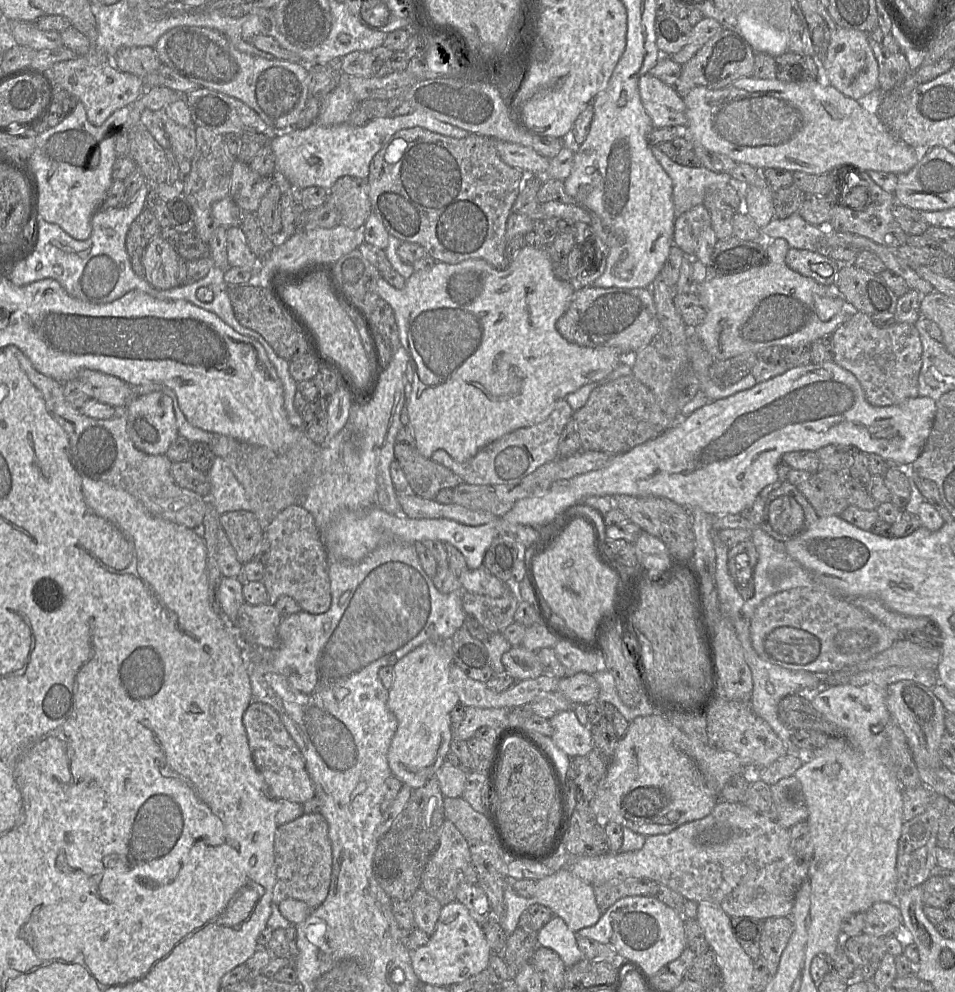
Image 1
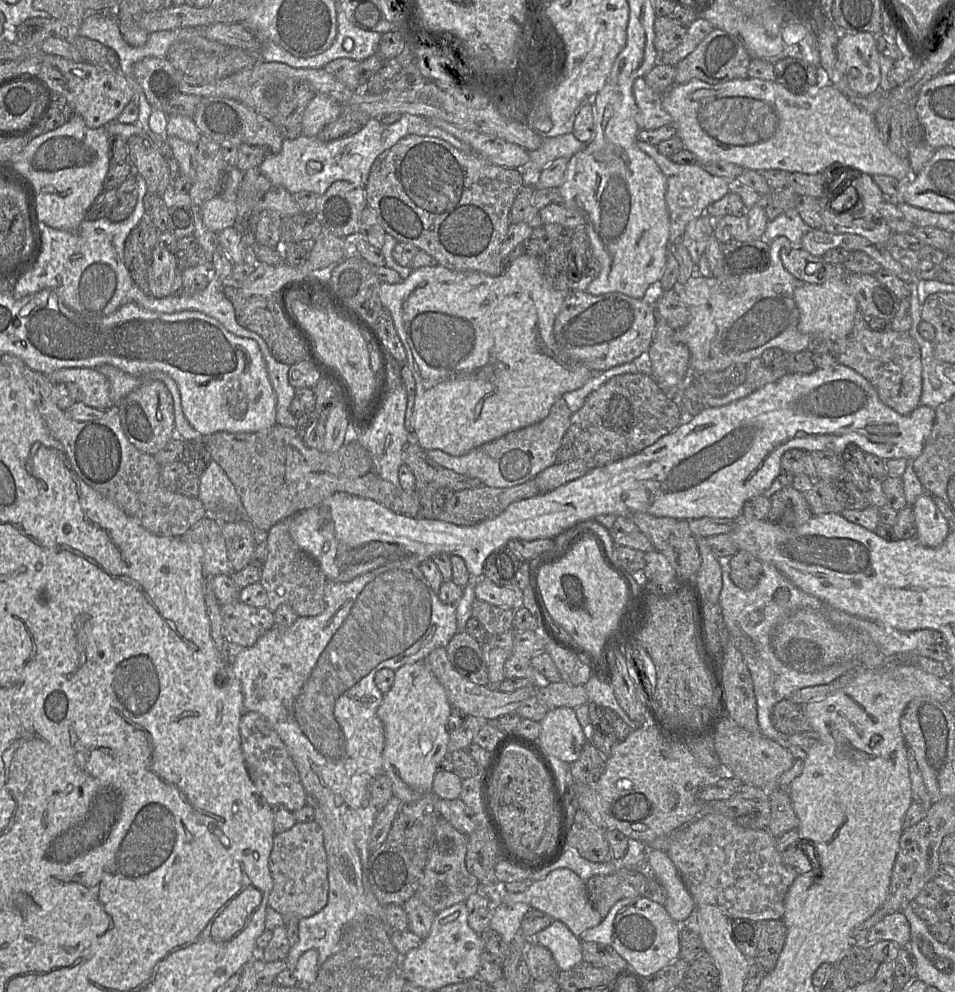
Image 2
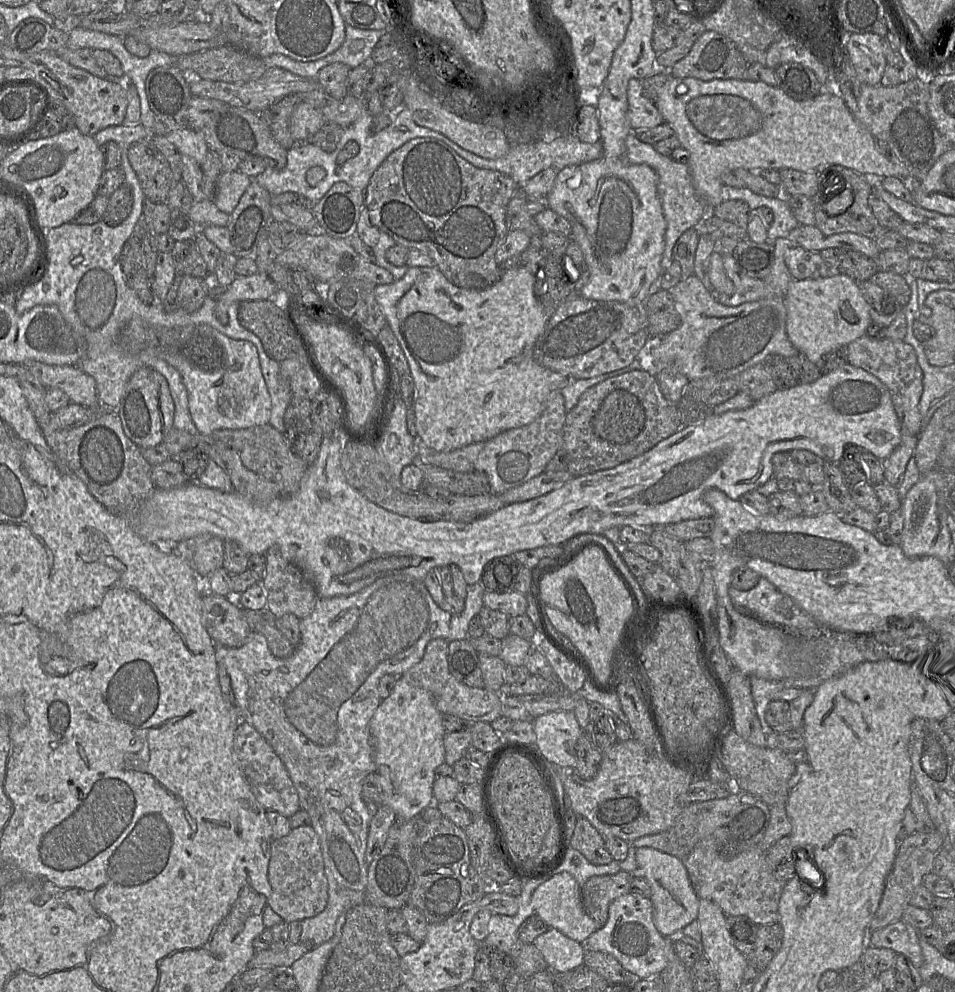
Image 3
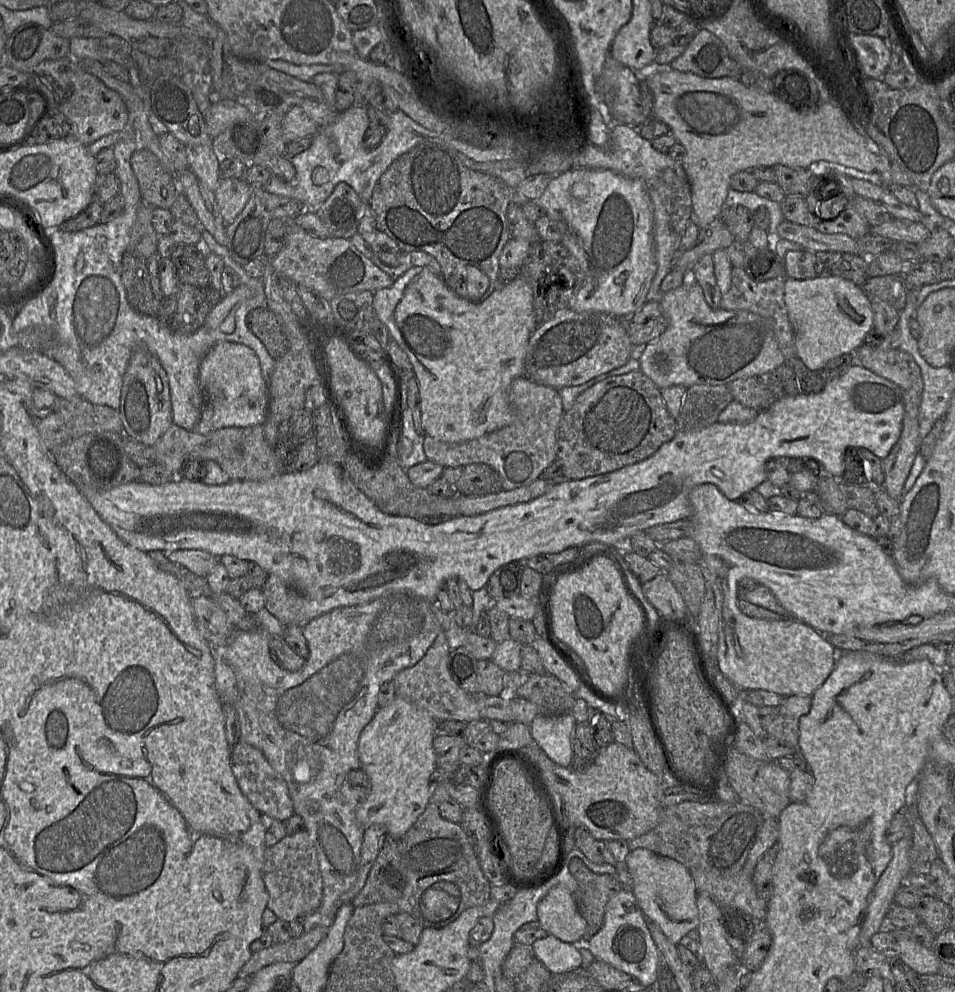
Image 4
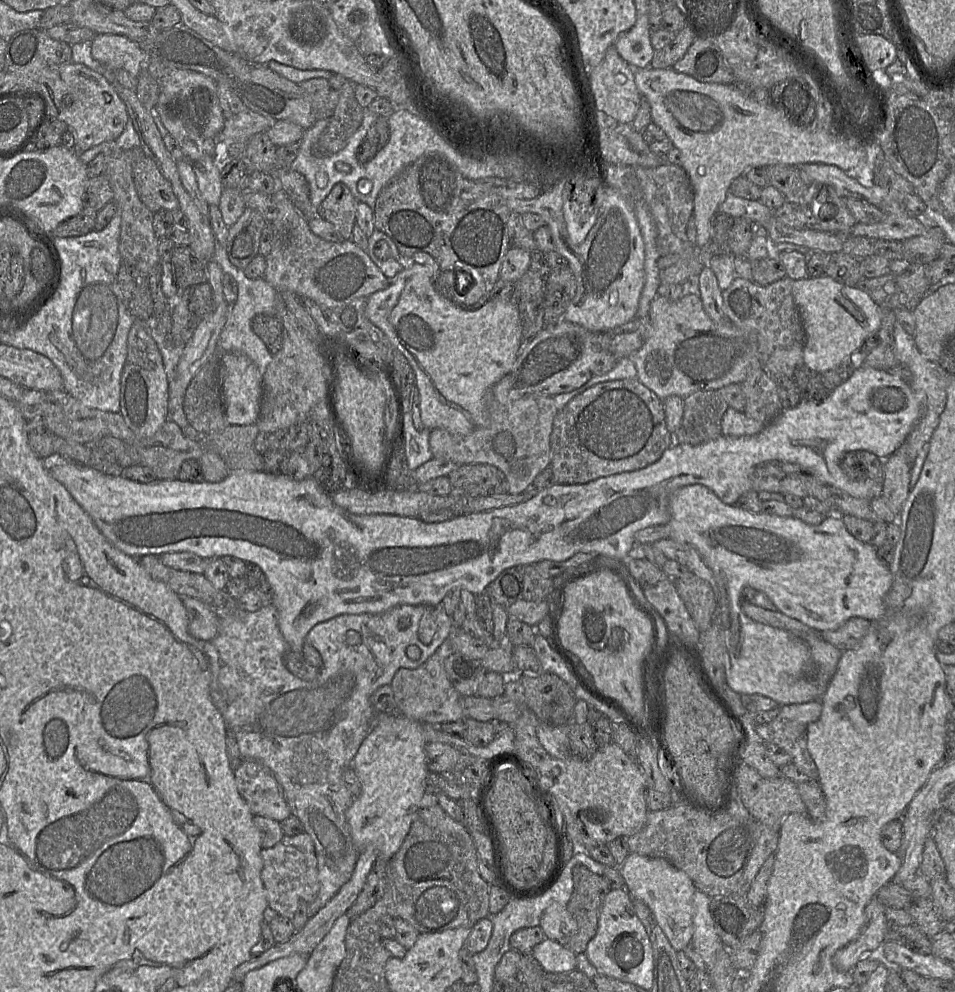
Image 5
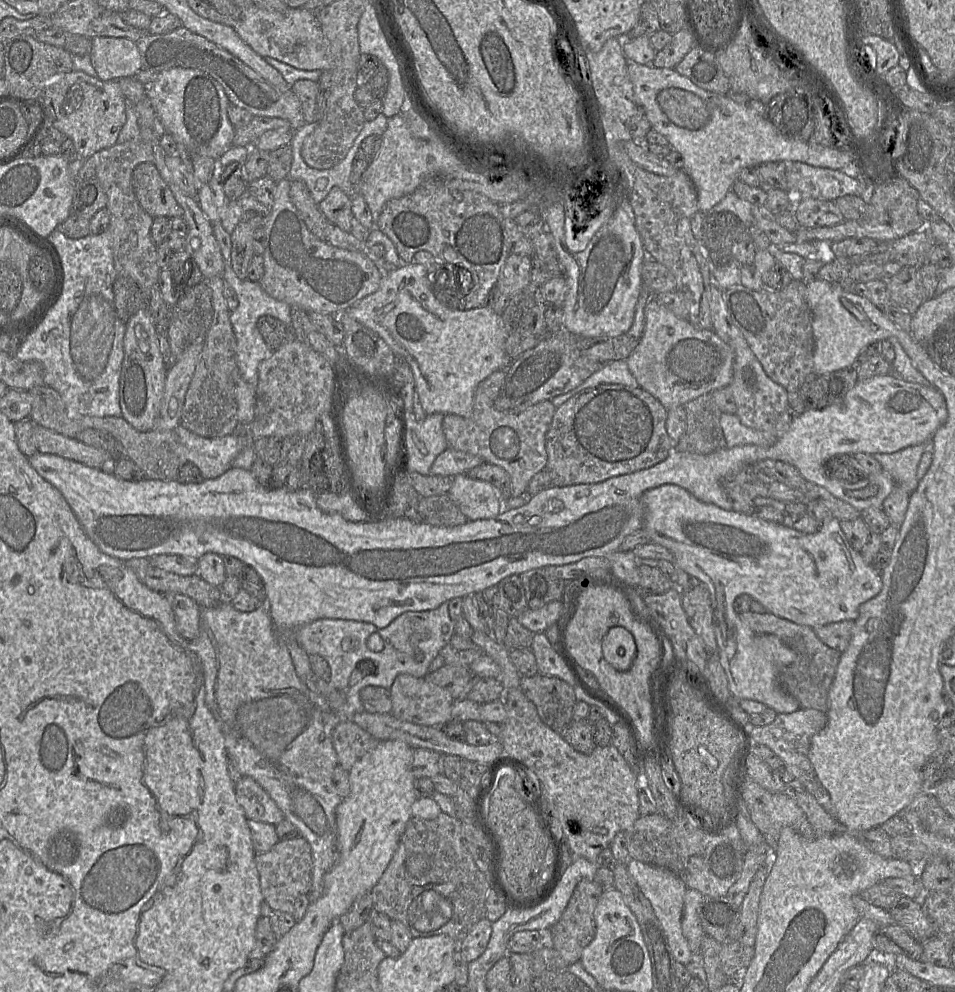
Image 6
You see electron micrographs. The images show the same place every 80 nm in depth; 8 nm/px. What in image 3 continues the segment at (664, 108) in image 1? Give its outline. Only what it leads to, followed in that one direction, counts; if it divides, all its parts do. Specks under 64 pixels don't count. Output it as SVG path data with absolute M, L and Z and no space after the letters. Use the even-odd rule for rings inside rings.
M632 78L627 87L627 119L632 130L654 128L664 119L655 103L643 94L641 81Z

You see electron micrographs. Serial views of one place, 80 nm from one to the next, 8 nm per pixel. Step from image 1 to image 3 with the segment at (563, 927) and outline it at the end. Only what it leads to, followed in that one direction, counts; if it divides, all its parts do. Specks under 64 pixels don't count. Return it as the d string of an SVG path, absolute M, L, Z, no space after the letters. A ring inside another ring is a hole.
M549 928L539 935L533 944L553 972L567 972L584 964L582 943L568 938L555 928Z

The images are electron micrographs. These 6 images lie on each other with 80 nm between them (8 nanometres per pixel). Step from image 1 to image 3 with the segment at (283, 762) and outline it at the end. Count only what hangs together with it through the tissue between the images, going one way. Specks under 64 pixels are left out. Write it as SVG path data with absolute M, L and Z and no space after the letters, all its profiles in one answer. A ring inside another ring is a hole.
M240 720L233 744L234 760L257 802L266 811L275 811L286 818L300 810L298 793L289 774L267 741L248 723Z

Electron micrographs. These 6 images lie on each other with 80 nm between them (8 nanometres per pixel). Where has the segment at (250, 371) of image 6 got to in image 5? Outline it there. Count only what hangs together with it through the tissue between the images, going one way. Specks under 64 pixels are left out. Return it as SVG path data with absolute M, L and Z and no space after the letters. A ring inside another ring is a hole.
M217 240L212 260L220 265L223 273L232 276L238 285L237 299L235 303L230 306L226 324L217 342L218 351L235 352L247 356L257 366L261 376L263 376L273 355L271 355L265 343L252 330L251 320L257 314L276 316L276 297L278 291L267 283L264 278L248 278L244 270L235 267L231 263L227 256L226 248L217 242Z

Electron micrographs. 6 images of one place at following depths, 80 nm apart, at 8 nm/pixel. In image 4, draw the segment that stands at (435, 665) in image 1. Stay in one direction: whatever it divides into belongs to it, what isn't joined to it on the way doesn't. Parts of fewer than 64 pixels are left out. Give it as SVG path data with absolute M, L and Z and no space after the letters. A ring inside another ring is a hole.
M396 697L387 706L378 708L372 720L362 730L357 750L360 769L370 781L370 793L363 802L359 802L355 816L363 829L375 824L383 825L388 836L401 839L423 813L430 802L430 776L436 768L433 740L438 733L437 724L438 721L427 711L406 699Z

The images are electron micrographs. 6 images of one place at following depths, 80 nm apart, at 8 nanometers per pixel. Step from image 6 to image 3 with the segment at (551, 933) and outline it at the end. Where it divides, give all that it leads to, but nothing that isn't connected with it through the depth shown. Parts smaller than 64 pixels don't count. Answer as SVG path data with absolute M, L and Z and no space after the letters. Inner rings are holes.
M620 870L616 874L593 875L580 885L583 907L595 921L597 929L607 922L610 903L630 892L633 876Z

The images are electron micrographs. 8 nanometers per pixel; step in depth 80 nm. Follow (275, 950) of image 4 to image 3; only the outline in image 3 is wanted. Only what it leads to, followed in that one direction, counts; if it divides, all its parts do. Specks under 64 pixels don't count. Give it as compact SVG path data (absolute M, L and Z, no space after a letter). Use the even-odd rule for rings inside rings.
M299 942L289 944L281 952L270 949L258 950L248 963L248 968L288 969L296 960L313 948L311 943Z

